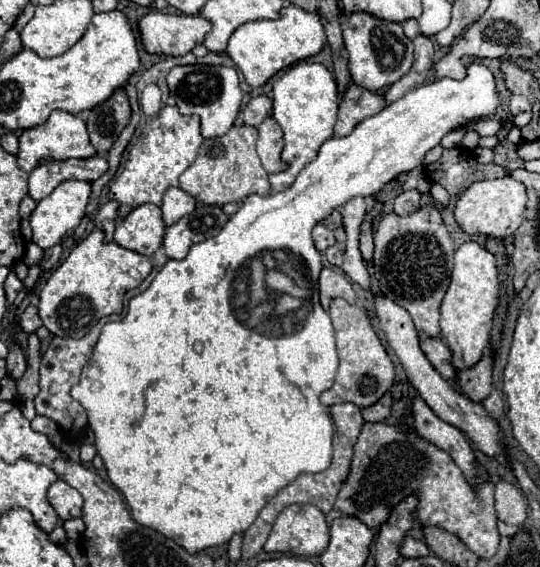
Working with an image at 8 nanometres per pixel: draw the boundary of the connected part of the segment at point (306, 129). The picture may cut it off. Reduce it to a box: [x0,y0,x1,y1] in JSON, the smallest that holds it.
[270,63,338,191]

